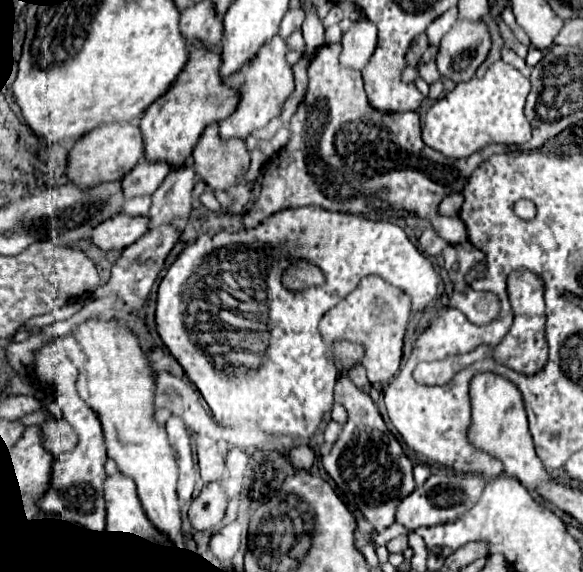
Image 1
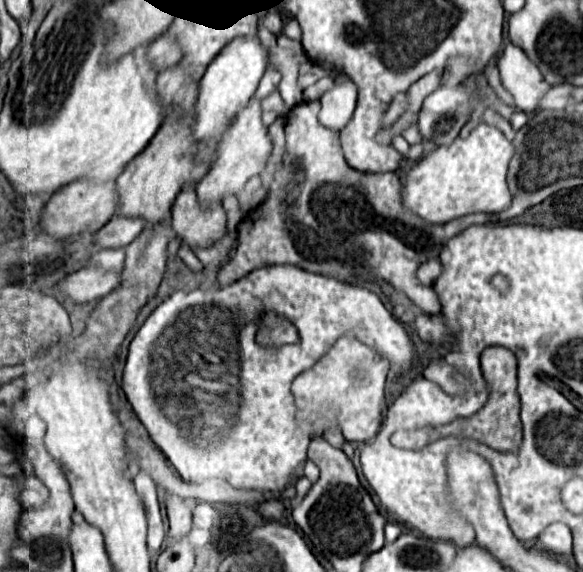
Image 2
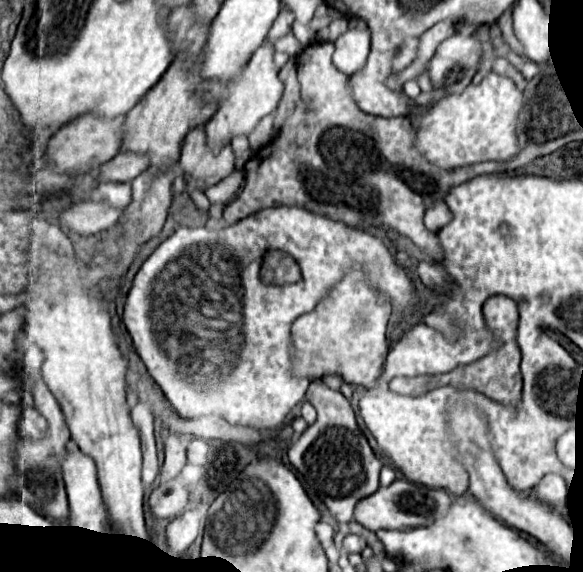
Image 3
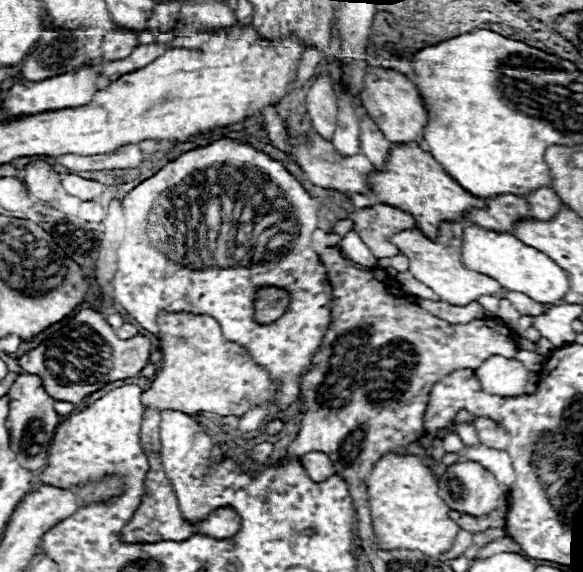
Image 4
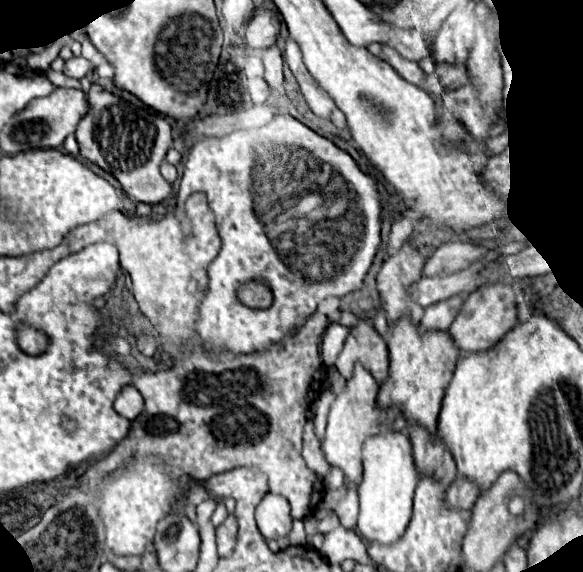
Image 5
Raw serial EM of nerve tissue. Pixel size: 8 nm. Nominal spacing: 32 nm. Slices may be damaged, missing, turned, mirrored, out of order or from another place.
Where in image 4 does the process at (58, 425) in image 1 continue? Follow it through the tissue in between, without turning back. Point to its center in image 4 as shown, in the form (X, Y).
(120, 44)

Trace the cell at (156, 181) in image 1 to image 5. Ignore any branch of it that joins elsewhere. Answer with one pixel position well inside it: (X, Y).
(439, 314)

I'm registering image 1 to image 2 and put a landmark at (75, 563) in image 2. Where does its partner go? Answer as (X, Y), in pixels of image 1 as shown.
(107, 513)

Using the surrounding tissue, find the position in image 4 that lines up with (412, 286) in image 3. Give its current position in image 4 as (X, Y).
(248, 437)

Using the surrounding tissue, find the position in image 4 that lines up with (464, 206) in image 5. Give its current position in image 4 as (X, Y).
(280, 66)

